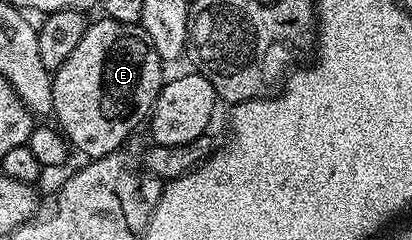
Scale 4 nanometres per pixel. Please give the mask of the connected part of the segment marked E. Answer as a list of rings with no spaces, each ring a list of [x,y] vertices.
[[[100,19],[86,28],[83,39],[79,39],[79,47],[67,55],[67,63],[63,63],[52,74],[53,78],[53,111],[57,117],[64,138],[74,150],[86,153],[86,158],[106,157],[118,152],[121,145],[137,129],[137,124],[150,116],[153,104],[163,84],[161,68],[163,62],[147,31],[140,24],[128,25],[108,19]]]

